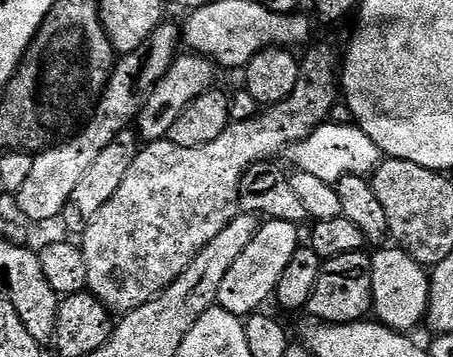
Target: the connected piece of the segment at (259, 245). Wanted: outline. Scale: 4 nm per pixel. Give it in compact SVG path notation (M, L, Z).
M272 219L263 222L259 226L256 237L248 244L248 249L236 257L232 269L224 276L224 282L220 285L217 306L224 308L228 313L239 317L249 317L261 312L266 302L274 299L274 290L288 265L292 253L300 245L298 239L299 228L288 221Z

